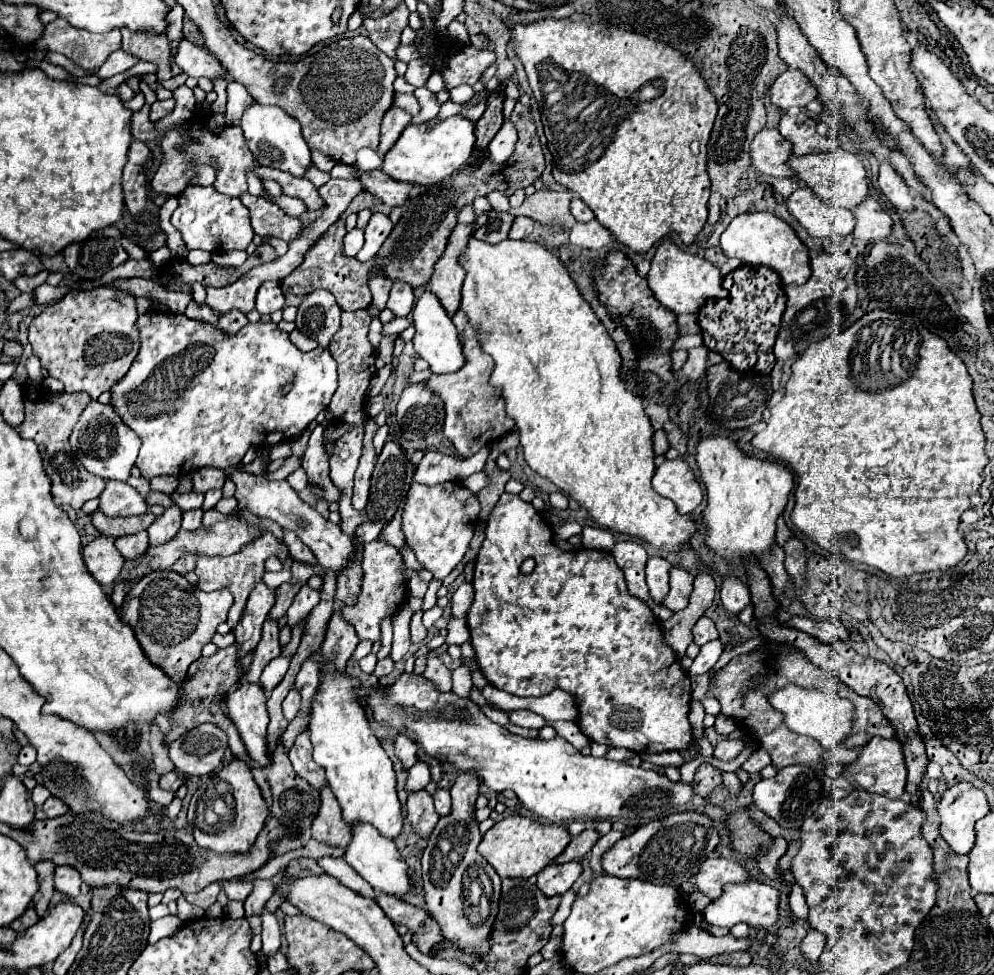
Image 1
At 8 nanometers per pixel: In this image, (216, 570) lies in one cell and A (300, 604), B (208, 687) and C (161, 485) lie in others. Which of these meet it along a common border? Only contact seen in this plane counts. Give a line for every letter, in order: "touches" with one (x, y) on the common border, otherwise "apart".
A: apart
B: apart
C: apart

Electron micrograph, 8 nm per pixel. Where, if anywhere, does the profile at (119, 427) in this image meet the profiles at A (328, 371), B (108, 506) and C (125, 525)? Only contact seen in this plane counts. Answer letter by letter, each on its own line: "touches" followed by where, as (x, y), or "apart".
A: touches (129, 427)
B: touches (116, 480)
C: apart

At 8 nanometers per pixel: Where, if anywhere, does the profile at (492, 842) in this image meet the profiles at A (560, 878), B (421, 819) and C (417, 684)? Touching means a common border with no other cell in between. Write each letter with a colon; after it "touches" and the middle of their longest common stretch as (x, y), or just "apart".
A: touches (544, 867)
B: apart
C: touches (557, 823)

